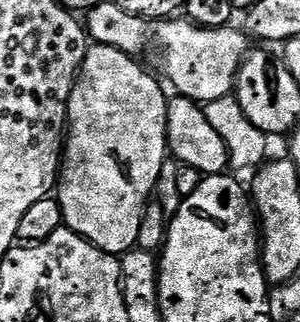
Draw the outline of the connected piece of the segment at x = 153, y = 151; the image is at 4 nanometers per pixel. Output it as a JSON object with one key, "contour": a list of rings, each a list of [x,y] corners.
{"contour":[[[89,45],[70,92],[66,141],[58,179],[58,201],[64,226],[102,252],[117,256],[136,246],[144,210],[164,170],[164,157],[170,154],[167,138],[169,95],[164,95],[165,87],[160,87],[155,76],[147,74],[136,62],[139,61],[133,55],[118,48]]]}

